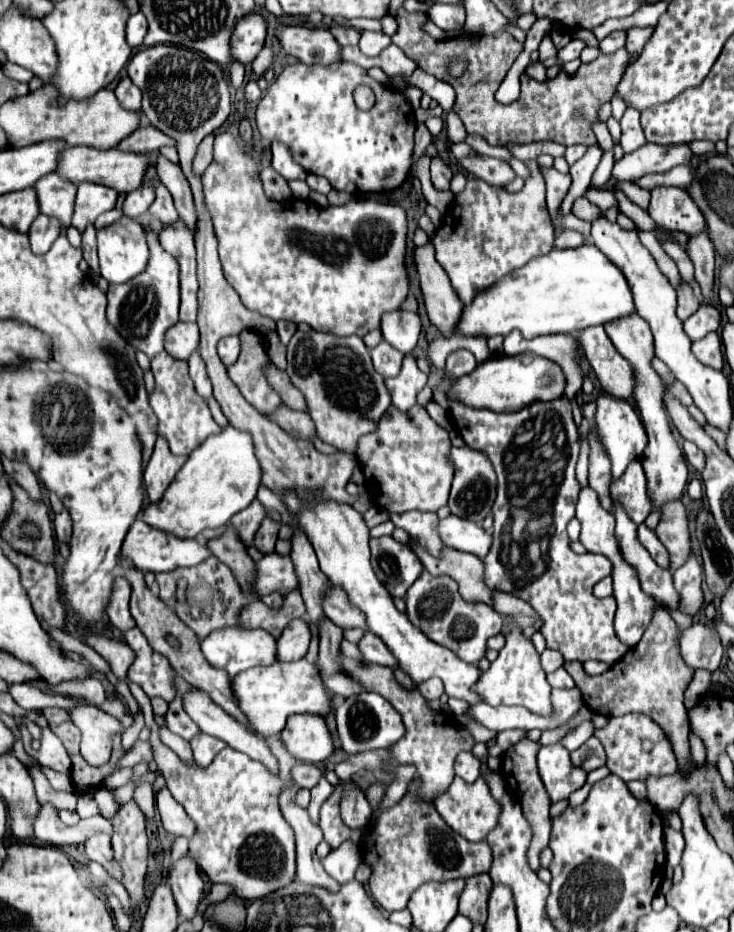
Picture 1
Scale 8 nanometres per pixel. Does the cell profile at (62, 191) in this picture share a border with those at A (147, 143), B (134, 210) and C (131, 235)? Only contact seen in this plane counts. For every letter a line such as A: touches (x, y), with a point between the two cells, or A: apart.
A: apart
B: apart
C: apart

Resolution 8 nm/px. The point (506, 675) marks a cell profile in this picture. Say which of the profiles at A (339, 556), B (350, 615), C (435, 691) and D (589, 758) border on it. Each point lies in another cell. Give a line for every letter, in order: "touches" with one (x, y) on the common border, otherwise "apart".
A: touches (474, 690)
B: apart
C: apart
D: apart

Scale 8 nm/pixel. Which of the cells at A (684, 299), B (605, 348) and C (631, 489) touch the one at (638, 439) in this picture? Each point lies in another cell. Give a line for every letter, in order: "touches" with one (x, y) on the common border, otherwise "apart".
A: apart
B: touches (617, 397)
C: touches (624, 470)

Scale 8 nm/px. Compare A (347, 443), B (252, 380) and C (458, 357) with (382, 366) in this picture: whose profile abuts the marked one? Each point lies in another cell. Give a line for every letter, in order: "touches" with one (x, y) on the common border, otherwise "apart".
A: touches (373, 366)
B: apart
C: apart

